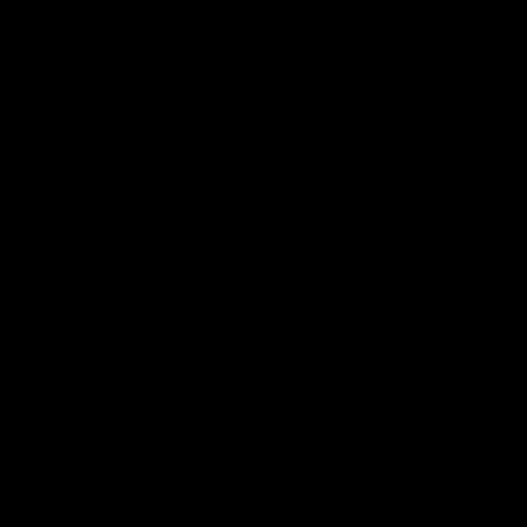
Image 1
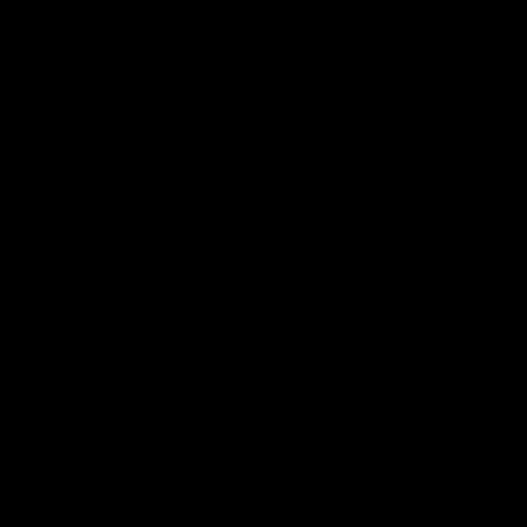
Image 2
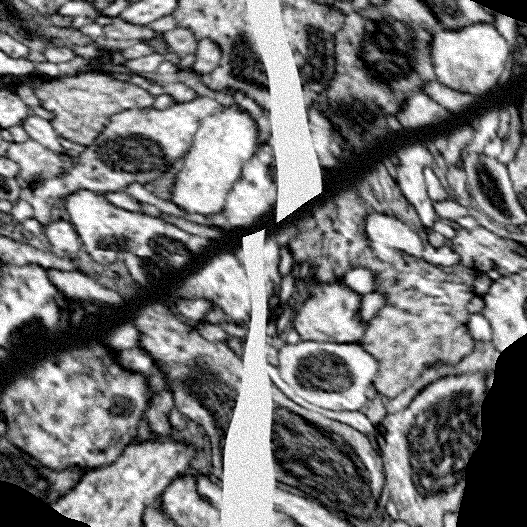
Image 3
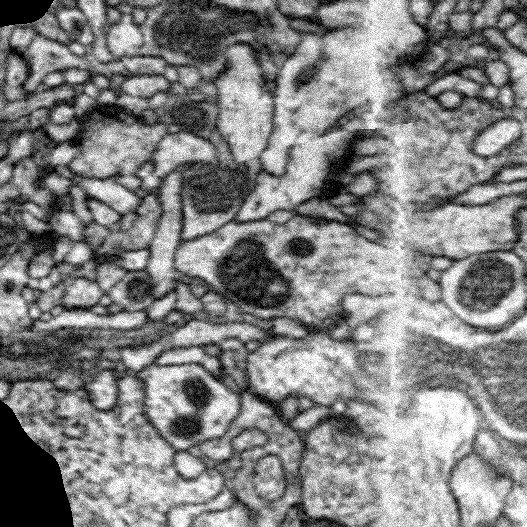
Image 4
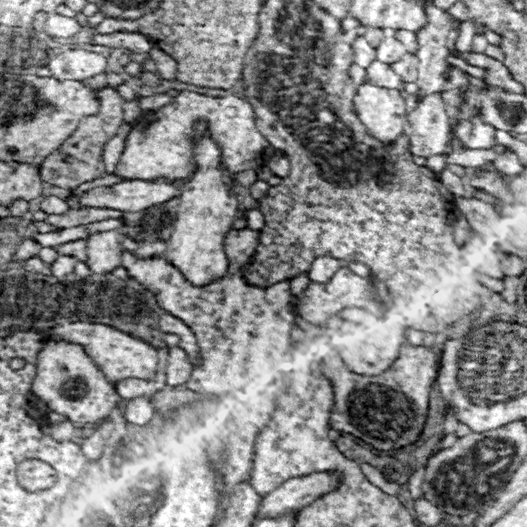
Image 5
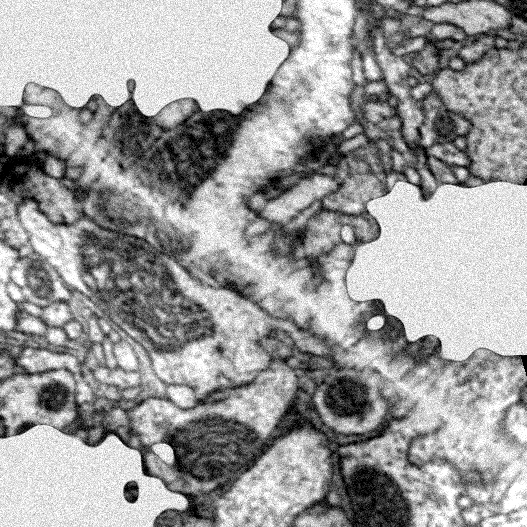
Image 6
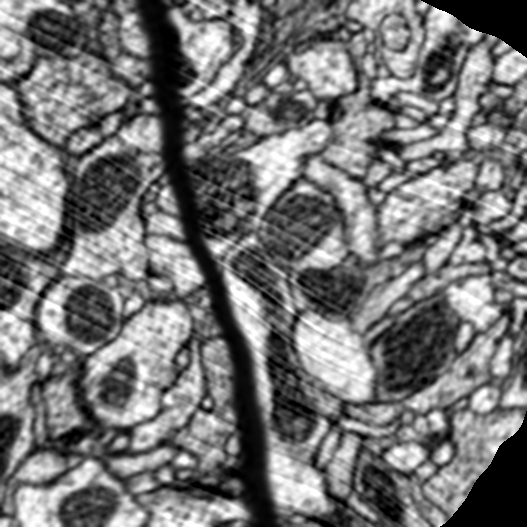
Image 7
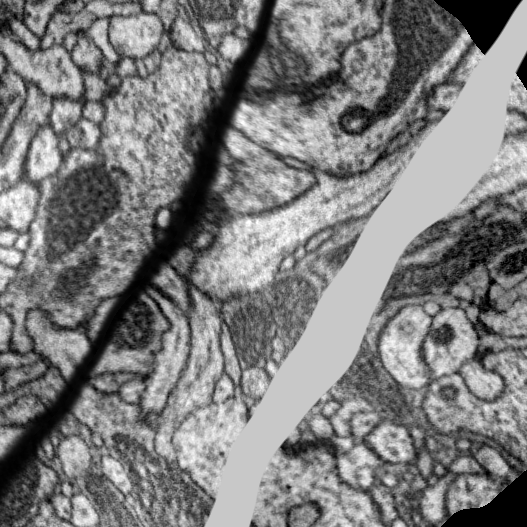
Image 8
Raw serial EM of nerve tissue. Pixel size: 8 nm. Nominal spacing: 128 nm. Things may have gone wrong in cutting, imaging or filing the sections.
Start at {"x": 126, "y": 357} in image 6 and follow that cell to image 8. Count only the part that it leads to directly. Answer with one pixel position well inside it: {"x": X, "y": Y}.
{"x": 253, "y": 381}

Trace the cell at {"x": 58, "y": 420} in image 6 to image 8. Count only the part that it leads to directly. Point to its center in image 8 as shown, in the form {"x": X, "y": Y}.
{"x": 450, "y": 343}

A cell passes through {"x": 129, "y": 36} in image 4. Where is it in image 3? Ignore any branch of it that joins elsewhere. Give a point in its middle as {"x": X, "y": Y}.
{"x": 156, "y": 5}

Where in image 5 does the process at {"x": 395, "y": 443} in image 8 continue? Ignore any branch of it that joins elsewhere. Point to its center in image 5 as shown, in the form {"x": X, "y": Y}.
{"x": 26, "y": 251}

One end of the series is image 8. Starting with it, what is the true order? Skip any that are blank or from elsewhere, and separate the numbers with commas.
8, 5, 3, 4, 7, 6

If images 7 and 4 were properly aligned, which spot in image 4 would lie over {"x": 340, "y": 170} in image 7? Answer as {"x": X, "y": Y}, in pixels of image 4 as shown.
{"x": 161, "y": 206}

